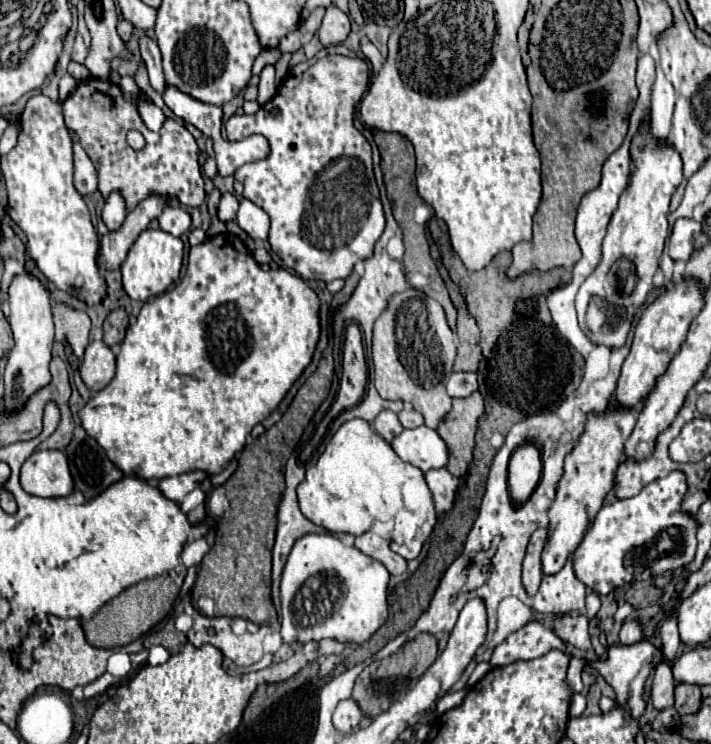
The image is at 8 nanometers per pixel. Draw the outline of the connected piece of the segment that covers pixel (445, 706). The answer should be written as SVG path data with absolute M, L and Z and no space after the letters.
M465 689L443 695L437 703L437 715L443 715L443 711L449 711L451 707L457 707L459 703L463 703L463 695L465 695Z

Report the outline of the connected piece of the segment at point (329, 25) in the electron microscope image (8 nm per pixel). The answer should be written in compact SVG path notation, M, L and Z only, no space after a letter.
M333 5L327 7L327 13L325 13L323 23L319 27L319 39L321 39L321 43L325 47L339 45L339 43L343 43L347 39L349 31L351 31L349 17L341 9L337 9Z

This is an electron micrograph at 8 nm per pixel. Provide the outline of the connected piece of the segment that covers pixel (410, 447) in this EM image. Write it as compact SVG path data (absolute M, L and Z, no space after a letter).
M425 425L405 429L389 445L403 461L419 467L423 473L447 465L447 445L437 435L437 431Z

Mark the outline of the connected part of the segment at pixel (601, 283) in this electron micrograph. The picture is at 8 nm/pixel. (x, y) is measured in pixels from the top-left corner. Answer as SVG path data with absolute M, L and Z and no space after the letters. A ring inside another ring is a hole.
M649 117L641 123L631 141L631 159L633 173L607 227L603 241L603 259L579 287L575 299L583 333L595 345L607 345L611 349L621 349L625 345L635 311L645 305L647 295L653 291L653 275L659 269L663 243L669 233L669 201L683 179L683 163L679 151L667 139L657 139L651 133ZM589 305L595 305L595 309L603 315L603 321L599 321L597 327L593 327L587 319Z

